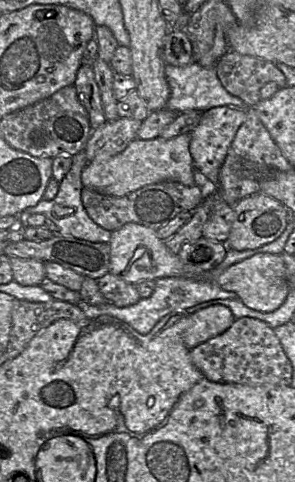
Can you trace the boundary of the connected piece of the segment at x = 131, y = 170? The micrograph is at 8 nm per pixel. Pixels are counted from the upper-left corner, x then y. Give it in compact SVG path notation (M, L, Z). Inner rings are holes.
M191 133L172 139L157 137L150 140L135 138L124 151L104 161L91 161L81 174L83 187L103 195L122 197L143 186L160 182L179 182L185 186L195 185L194 161L189 146Z

